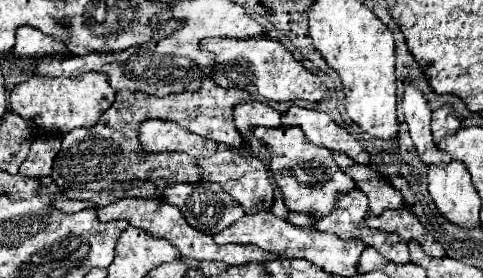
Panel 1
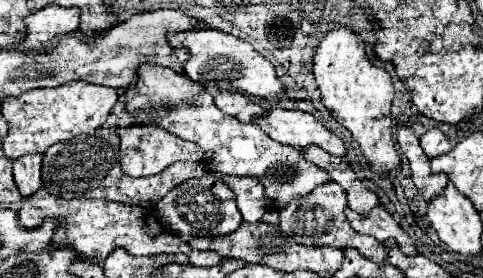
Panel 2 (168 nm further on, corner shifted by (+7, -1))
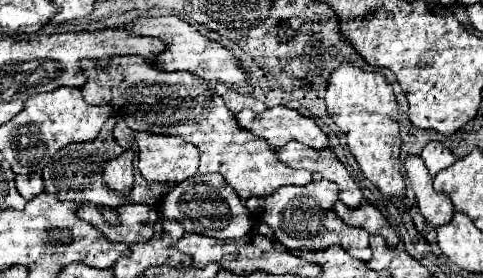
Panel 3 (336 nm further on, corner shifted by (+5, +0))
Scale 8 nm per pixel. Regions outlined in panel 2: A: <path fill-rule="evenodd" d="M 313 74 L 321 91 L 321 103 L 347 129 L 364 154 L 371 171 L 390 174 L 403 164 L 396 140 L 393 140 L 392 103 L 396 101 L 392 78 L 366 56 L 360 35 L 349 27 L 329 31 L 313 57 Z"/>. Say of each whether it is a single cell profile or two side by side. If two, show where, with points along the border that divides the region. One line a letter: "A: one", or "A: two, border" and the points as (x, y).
A: one

